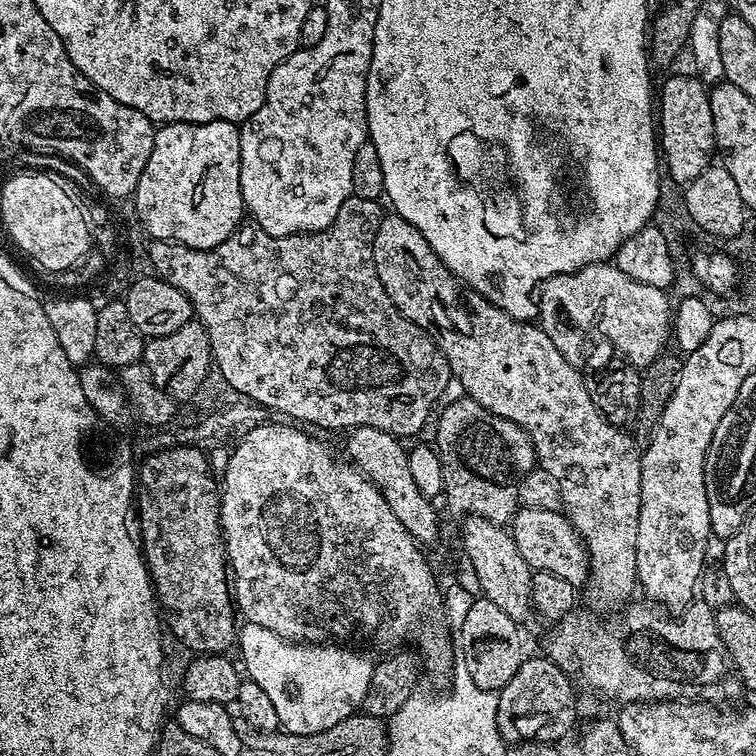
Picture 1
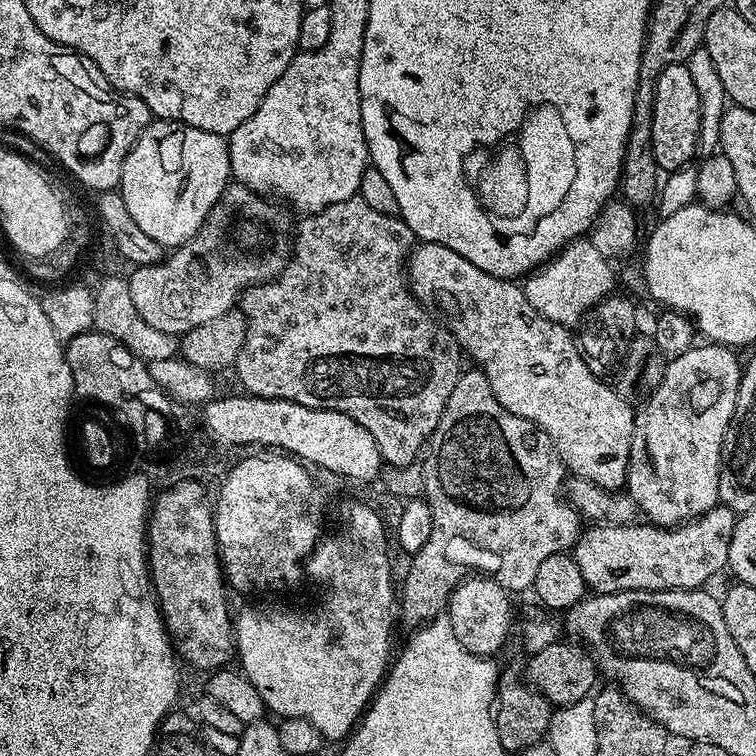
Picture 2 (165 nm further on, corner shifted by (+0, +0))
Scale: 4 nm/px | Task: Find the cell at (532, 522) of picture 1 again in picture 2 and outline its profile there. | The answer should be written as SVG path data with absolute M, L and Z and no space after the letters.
M717 506L675 528L661 528L651 522L601 523L585 527L570 554L582 570L585 585L596 594L703 589L711 576L728 568L730 538L734 538L737 519L731 508Z

